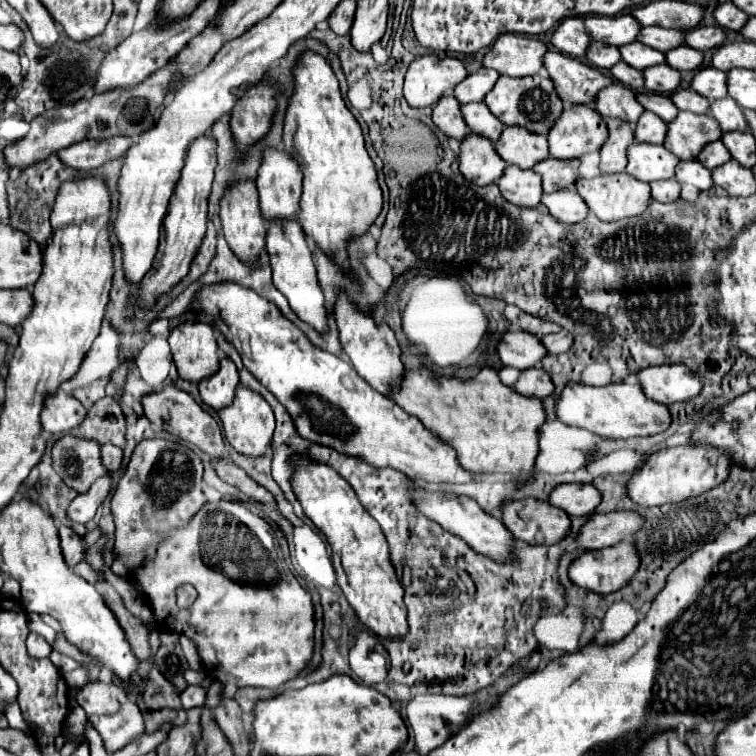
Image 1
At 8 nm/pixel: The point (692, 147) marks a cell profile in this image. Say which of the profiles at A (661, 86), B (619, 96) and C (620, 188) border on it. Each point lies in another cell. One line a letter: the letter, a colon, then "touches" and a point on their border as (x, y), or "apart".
A: apart
B: apart
C: apart

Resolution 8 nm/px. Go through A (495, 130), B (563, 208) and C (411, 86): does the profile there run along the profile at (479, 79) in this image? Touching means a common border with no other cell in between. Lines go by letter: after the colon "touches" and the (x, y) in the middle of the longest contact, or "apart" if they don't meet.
A: touches (472, 102)
B: apart
C: touches (461, 81)

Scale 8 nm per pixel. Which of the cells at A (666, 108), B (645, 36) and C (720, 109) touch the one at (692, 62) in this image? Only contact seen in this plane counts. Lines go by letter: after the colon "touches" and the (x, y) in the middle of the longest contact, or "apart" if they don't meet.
A: apart
B: touches (675, 48)
C: apart

